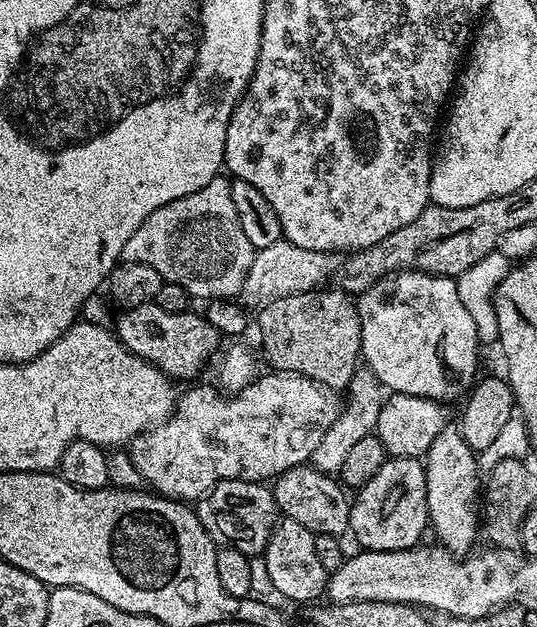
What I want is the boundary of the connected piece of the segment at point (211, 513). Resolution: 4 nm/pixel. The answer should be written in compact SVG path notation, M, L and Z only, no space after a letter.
M220 481L208 490L195 510L217 546L237 549L250 559L255 558L255 553L256 556L263 554L278 520L275 492L267 484L258 481Z

